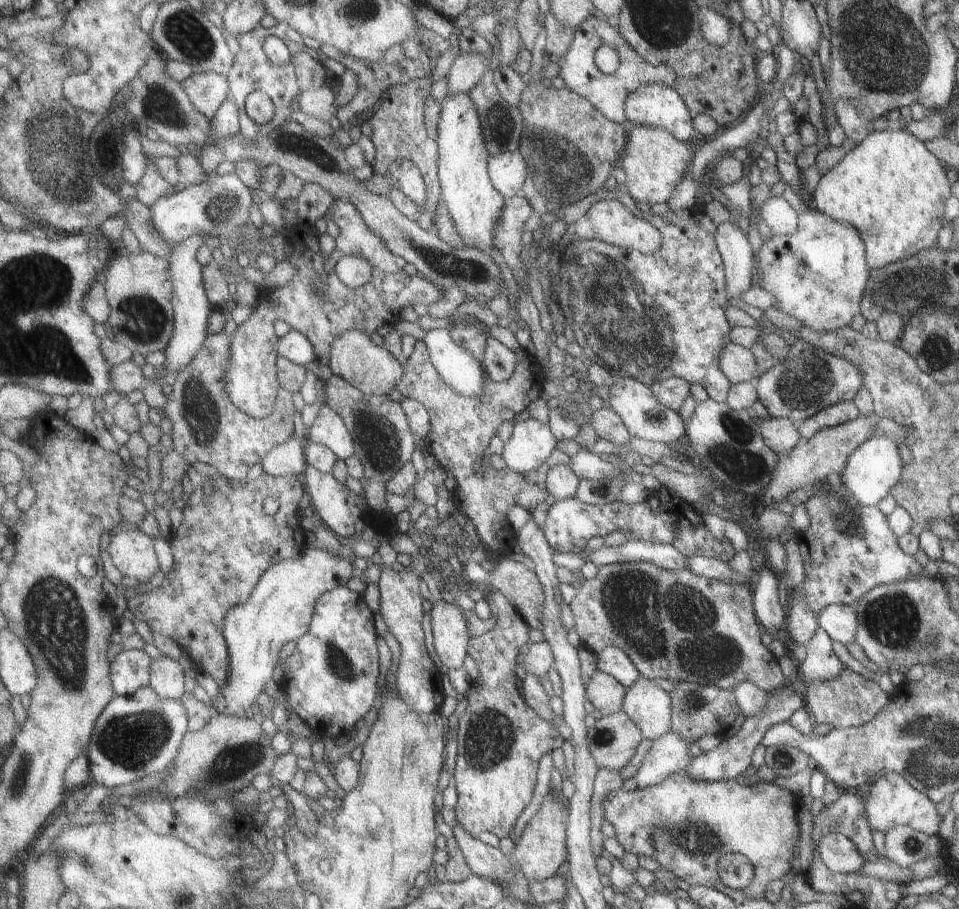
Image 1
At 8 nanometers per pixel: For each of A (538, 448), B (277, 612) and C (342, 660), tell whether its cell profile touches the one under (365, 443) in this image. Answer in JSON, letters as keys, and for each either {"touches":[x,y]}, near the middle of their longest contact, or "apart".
{"A":"apart","B":"apart","C":"apart"}

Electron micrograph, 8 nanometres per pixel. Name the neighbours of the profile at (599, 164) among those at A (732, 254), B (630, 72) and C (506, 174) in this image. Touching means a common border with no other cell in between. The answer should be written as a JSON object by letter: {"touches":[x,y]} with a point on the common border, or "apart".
{"A":"apart","B":{"touches":[595,107]},"C":{"touches":[526,169]}}

